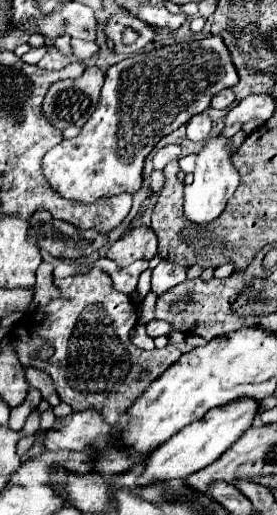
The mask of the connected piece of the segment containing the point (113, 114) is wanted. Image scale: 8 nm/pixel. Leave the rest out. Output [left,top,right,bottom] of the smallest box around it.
[43,35,239,203]

